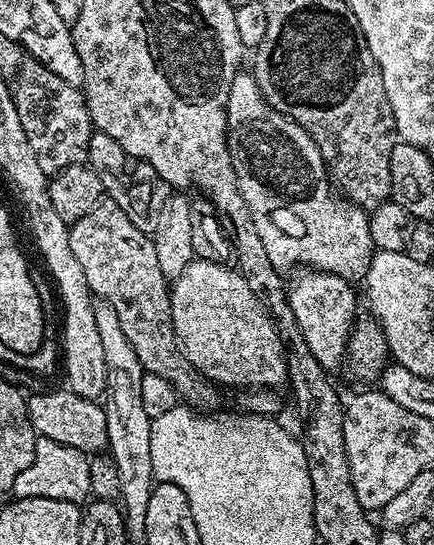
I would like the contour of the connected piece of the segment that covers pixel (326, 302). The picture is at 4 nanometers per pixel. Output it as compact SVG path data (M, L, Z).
M306 270L302 273L294 284L289 285L289 306L309 351L325 369L333 370L340 362L343 363L349 335L358 316L356 296L351 288L353 285L338 274L326 271Z

